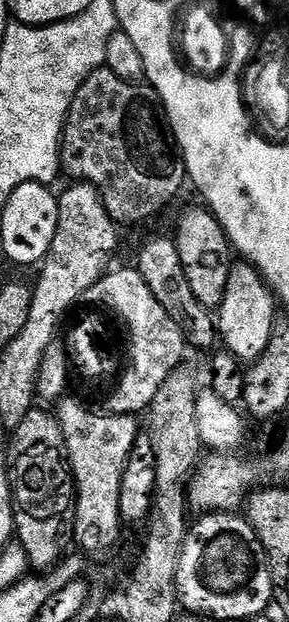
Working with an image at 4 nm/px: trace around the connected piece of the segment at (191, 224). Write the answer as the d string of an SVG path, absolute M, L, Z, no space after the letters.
M206 208L195 210L179 226L179 239L174 239L178 261L183 265L189 285L201 305L218 308L227 292L229 276L233 265L233 247L227 240L227 233L221 228L214 214Z

